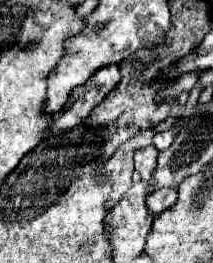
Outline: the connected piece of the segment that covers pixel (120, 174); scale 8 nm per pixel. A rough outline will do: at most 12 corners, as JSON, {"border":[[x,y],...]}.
{"border":[[143,129],[105,163],[111,179],[107,211],[131,187],[133,155],[153,143],[155,129]]}

